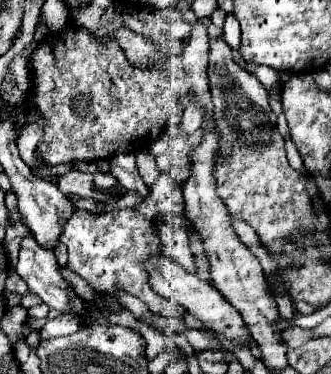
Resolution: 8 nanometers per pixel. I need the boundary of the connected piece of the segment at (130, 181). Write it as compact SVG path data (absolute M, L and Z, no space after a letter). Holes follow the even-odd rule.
M117 155L111 161L111 171L127 191L137 191L141 197L149 195L147 185L139 177L139 171L135 165L135 155ZM121 159L125 159L125 163Z

